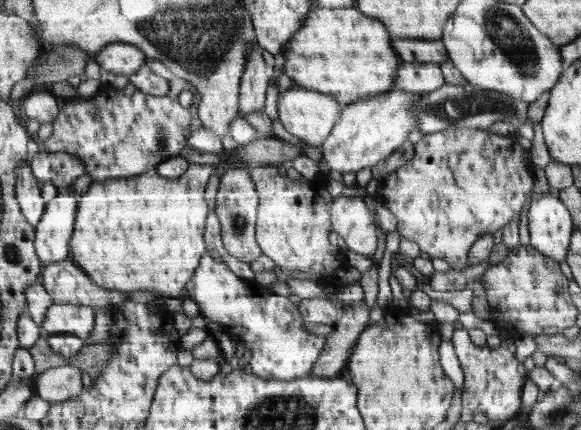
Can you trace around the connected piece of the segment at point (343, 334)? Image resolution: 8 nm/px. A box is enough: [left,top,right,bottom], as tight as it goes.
[310,305,370,378]

